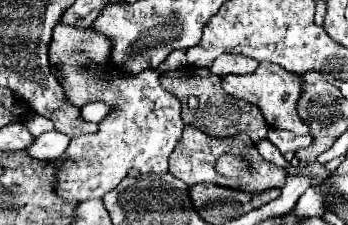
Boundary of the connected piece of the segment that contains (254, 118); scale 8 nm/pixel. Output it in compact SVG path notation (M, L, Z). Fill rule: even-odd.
M186 66L186 68L174 70L174 72L164 72L160 76L160 82L162 82L162 88L166 92L174 94L182 102L182 120L184 120L184 124L200 128L200 132L204 132L208 136L214 136L214 138L236 136L236 134L242 134L242 132L246 132L254 144L258 144L260 140L266 138L268 124L266 124L262 112L258 110L258 106L226 94L224 88L222 88L222 78L208 72L208 68ZM190 96L198 98L198 102L200 102L198 108L188 108L188 98Z

